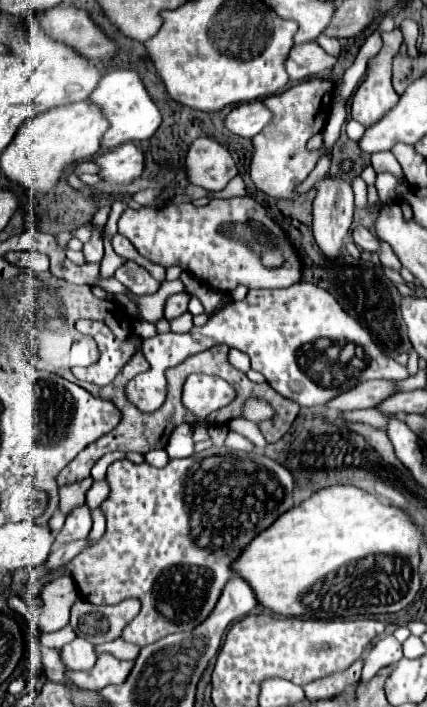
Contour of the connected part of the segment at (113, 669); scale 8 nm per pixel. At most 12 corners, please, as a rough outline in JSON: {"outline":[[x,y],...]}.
{"outline":[[100,654],[88,672],[66,670],[86,690],[122,684],[134,662]]}

